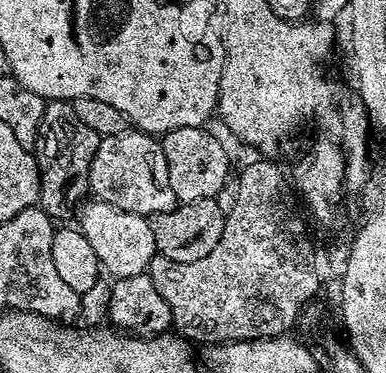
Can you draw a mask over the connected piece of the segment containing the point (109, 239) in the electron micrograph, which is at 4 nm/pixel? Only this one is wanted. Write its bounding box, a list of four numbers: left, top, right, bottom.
[77,200,157,279]

